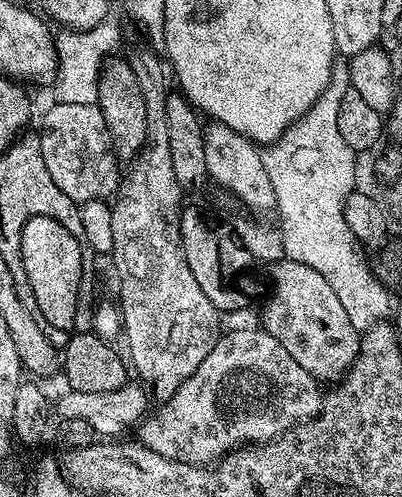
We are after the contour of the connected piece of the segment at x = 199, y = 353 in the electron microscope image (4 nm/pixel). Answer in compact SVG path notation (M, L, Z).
M148 106L145 147L128 167L111 206L111 245L121 285L123 338L129 341L127 358L159 402L168 401L207 360L223 330L222 315L187 268L181 247L181 197L183 191L171 164L165 106Z

